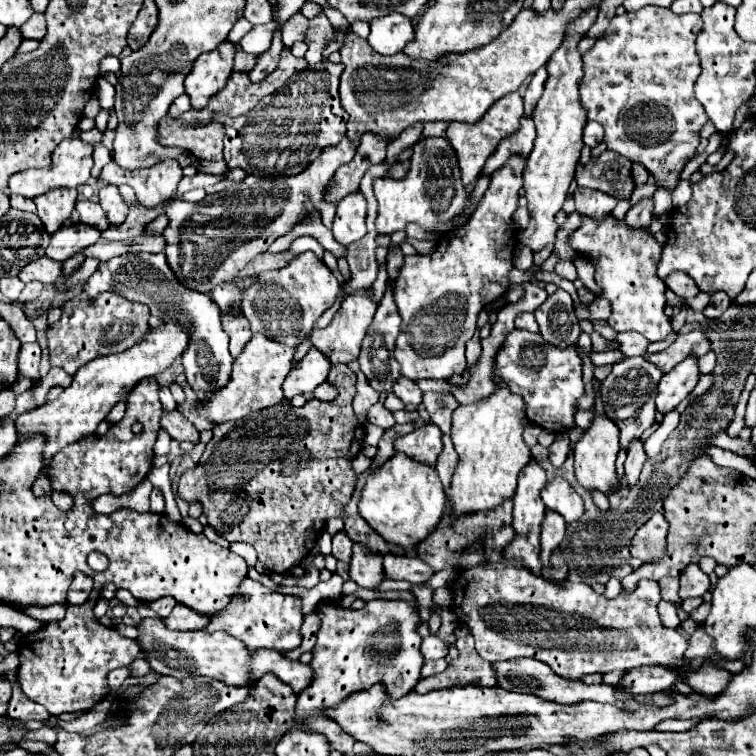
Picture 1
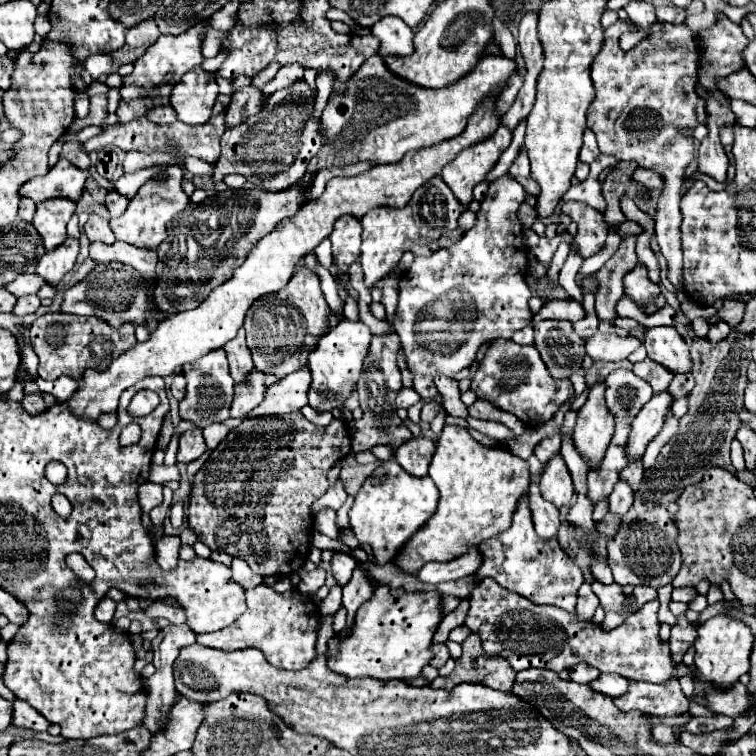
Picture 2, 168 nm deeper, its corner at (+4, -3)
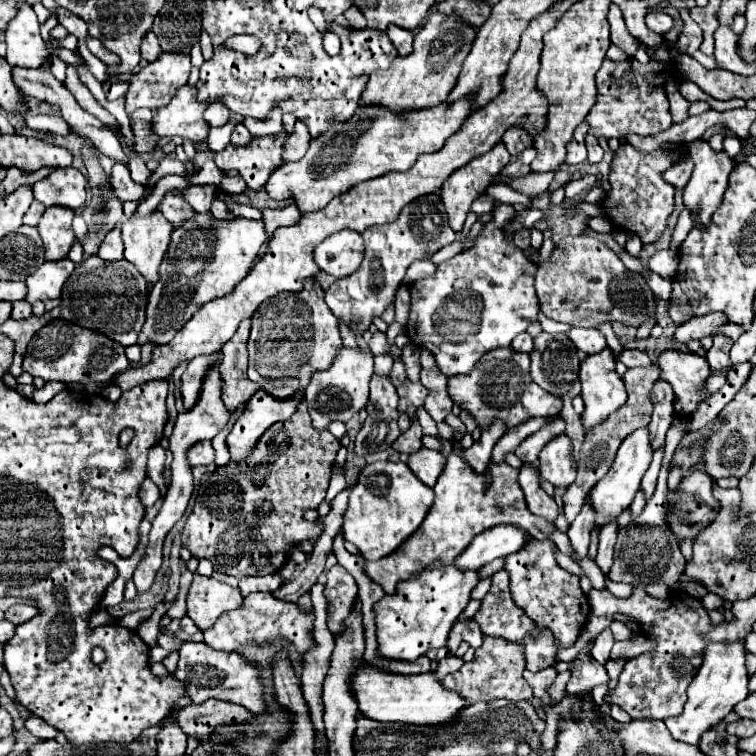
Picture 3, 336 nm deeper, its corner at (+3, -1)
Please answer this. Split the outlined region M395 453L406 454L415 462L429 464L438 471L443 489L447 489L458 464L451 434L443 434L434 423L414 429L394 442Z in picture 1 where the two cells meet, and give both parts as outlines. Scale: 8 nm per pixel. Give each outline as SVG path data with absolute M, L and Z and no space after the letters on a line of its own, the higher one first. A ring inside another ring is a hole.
M434 423L420 426L395 440L395 453L406 454L415 462L435 467L443 447L442 436L440 427Z
M443 434L442 436L442 450L435 464L436 471L438 471L440 481L442 482L443 489L447 489L452 479L452 474L458 464L458 457L454 450L451 434Z

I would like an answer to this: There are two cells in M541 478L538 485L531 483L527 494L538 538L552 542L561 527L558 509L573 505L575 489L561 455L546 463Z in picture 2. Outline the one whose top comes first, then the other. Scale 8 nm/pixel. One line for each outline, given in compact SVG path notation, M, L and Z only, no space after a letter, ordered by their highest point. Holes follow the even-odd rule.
M561 455L550 459L543 467L539 488L542 496L553 506L560 509L566 505L573 505L575 500L575 489L571 475L562 460Z
M531 483L529 491L530 509L532 510L532 520L539 539L548 542L556 540L561 527L559 510L544 499L541 494L539 484Z

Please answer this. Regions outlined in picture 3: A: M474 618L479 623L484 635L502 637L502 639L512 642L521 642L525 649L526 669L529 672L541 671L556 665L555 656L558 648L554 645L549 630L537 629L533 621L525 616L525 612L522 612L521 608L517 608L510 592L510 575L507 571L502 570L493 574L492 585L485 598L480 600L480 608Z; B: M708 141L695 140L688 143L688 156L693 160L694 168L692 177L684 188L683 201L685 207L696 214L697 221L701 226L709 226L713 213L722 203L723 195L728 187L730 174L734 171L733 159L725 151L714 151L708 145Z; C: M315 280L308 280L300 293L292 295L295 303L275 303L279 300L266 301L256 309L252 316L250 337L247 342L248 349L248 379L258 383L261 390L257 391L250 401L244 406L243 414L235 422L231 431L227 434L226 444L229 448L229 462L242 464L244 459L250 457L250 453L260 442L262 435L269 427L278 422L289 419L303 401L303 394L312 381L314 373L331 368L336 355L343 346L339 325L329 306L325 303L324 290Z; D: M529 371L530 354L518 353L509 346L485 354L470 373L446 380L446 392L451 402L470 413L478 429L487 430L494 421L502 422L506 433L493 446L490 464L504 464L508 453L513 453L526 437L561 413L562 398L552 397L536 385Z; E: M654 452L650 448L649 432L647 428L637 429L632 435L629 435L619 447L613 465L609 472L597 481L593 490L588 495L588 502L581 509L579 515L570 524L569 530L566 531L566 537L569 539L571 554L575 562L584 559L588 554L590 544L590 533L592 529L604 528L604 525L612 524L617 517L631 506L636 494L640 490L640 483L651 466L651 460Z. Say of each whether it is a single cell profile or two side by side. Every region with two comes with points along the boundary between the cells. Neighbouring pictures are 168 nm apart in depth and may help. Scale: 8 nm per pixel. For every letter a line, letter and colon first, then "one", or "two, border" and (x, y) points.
A: one
B: one
C: two, border (261, 390), (281, 400), (290, 399), (298, 394), (302, 395)
D: two, border (550, 419), (547, 416), (534, 417), (506, 432)
E: two, border (588, 501), (588, 505), (593, 512), (594, 526)

